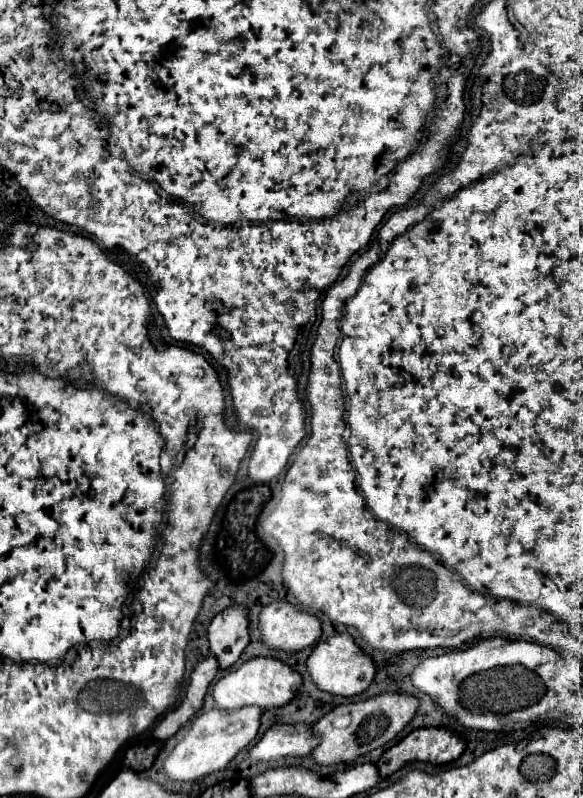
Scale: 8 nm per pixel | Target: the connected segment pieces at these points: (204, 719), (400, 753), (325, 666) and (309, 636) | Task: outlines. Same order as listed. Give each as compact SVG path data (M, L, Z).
M244 708L236 710L236 714L220 714L220 710L210 710L200 714L186 736L176 744L170 756L164 762L164 774L172 782L196 782L202 776L222 770L244 746L248 746L260 728L262 710Z
M420 728L410 732L402 742L388 748L376 762L380 778L386 778L410 762L448 764L464 752L464 740L444 728Z
M336 634L332 638L328 638L326 642L320 642L314 648L314 652L310 654L306 668L318 690L334 694L334 696L344 696L344 698L362 694L370 686L370 682L376 674L372 660L358 650L358 646L354 644L354 640L348 634Z
M272 602L260 612L260 634L264 646L282 652L298 652L312 646L322 630L318 618L300 612L288 602Z

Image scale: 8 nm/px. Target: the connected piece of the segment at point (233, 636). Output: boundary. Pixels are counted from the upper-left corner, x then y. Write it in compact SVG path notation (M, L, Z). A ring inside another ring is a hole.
M226 608L212 618L208 626L208 646L222 670L240 658L248 642L248 614L244 608Z

